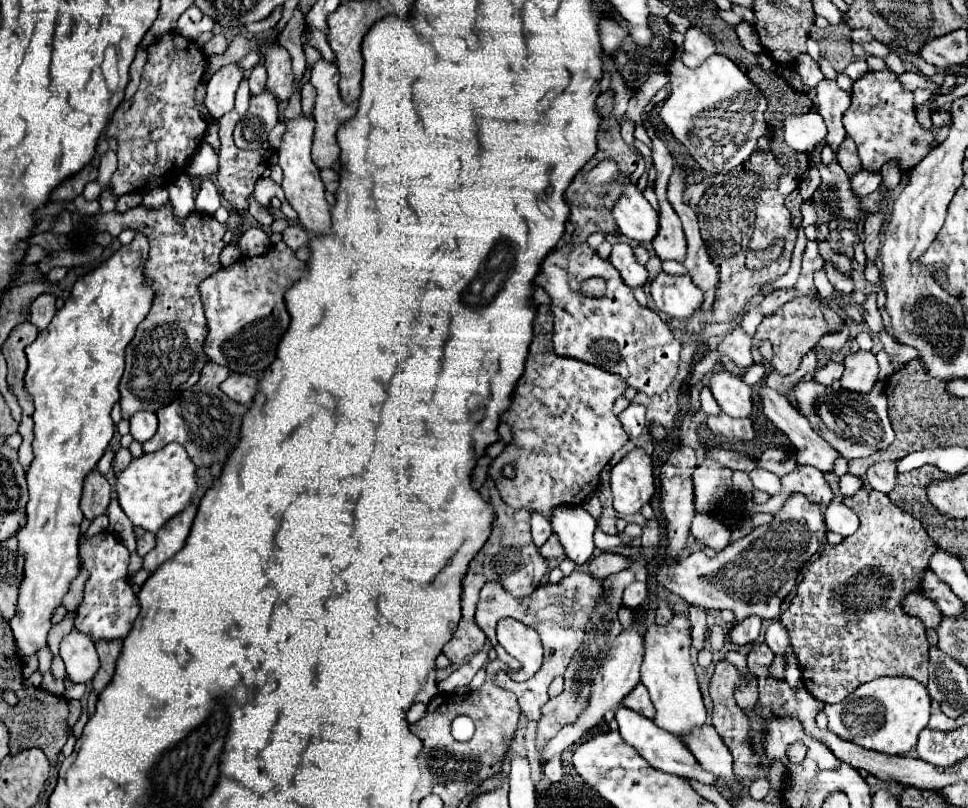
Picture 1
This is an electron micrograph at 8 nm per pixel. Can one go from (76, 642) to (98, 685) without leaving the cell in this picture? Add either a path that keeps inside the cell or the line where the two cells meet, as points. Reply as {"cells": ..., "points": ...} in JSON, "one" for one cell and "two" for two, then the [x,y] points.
{"cells":"two","points":[[89,685],[90,682],[93,680],[93,677],[95,677],[95,675],[97,674],[97,671],[100,667],[99,658],[96,652],[94,642]]}

